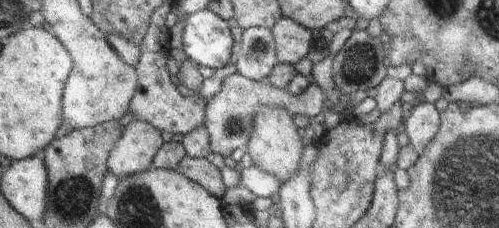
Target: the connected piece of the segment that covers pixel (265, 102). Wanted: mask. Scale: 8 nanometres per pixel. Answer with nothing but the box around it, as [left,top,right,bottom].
[204,73,328,157]

